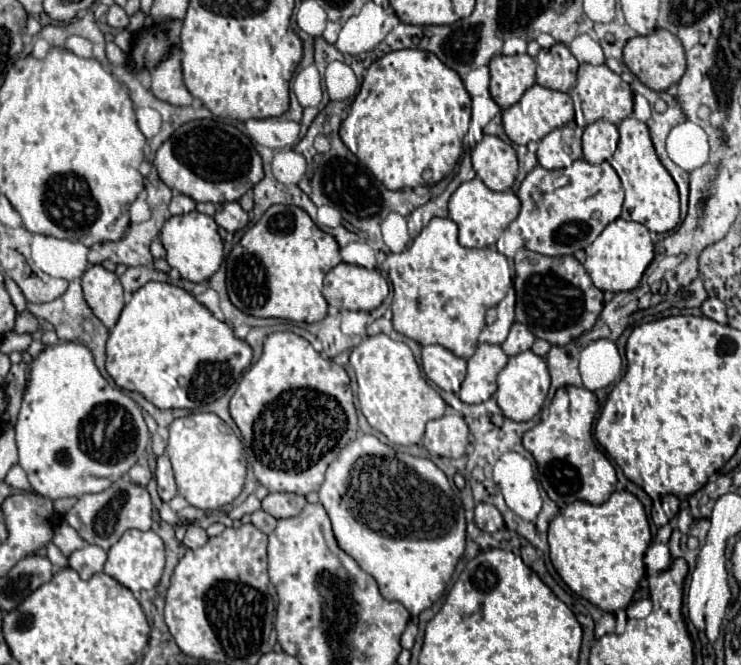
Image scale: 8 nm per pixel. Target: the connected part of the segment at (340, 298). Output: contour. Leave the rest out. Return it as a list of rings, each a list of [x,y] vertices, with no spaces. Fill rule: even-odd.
[[[345,262],[329,270],[323,284],[327,316],[341,316],[341,310],[375,310],[388,295],[389,284],[379,270]]]

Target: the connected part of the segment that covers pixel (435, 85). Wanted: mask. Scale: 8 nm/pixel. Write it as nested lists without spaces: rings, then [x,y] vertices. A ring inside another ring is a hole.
[[[397,50],[375,60],[361,82],[361,90],[355,96],[347,118],[341,124],[341,140],[345,146],[383,182],[389,190],[403,190],[425,186],[423,174],[431,172],[431,184],[443,180],[453,172],[463,154],[463,140],[471,120],[469,94],[459,74],[447,68],[435,54],[423,50]]]

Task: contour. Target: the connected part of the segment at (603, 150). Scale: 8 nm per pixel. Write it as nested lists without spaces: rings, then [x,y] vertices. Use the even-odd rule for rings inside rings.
[[[597,120],[589,124],[583,132],[583,158],[591,164],[609,162],[617,148],[617,142],[617,126],[607,120]]]

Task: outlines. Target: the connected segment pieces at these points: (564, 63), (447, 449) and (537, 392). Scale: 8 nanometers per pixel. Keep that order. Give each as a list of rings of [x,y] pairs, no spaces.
[[[555,44],[549,50],[541,50],[535,60],[537,84],[559,92],[569,92],[575,86],[579,62],[565,44]]]
[[[459,414],[443,416],[437,420],[431,420],[427,424],[423,446],[443,458],[461,458],[465,456],[465,448],[469,444],[469,428]]]
[[[527,350],[527,352],[521,352],[517,356],[511,356],[509,364],[497,374],[495,400],[501,408],[501,412],[509,420],[523,422],[523,420],[531,420],[535,414],[539,414],[539,410],[543,408],[543,402],[547,398],[547,390],[549,390],[547,362],[541,356]]]

